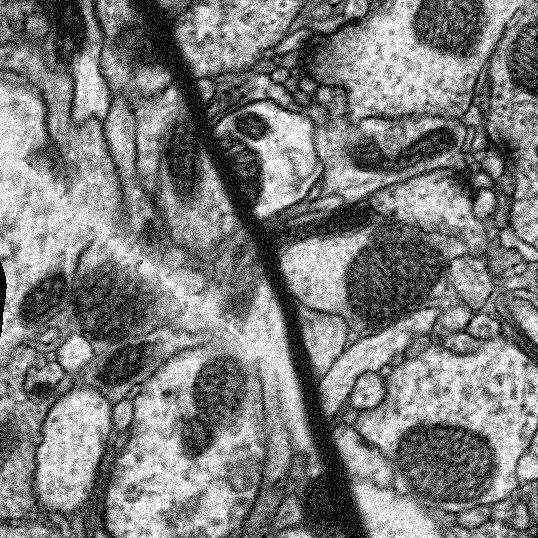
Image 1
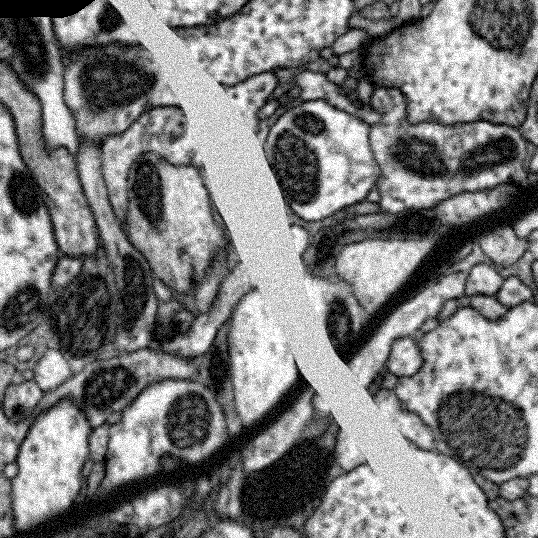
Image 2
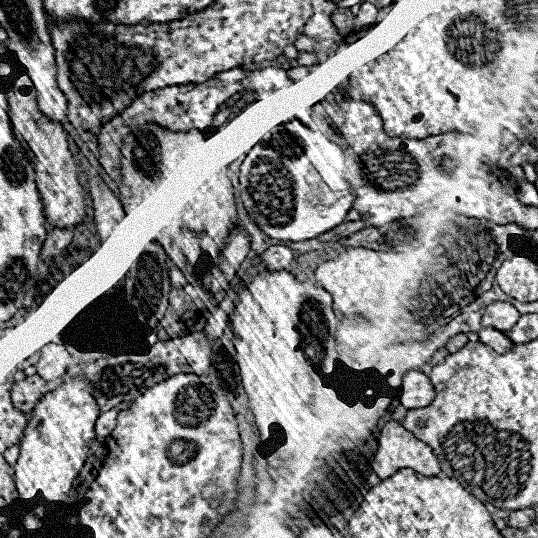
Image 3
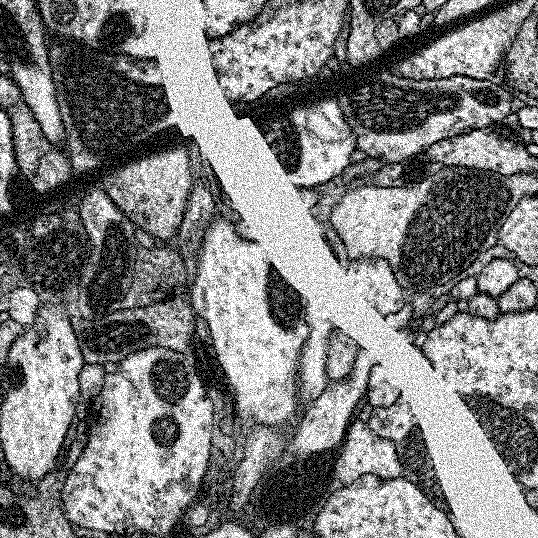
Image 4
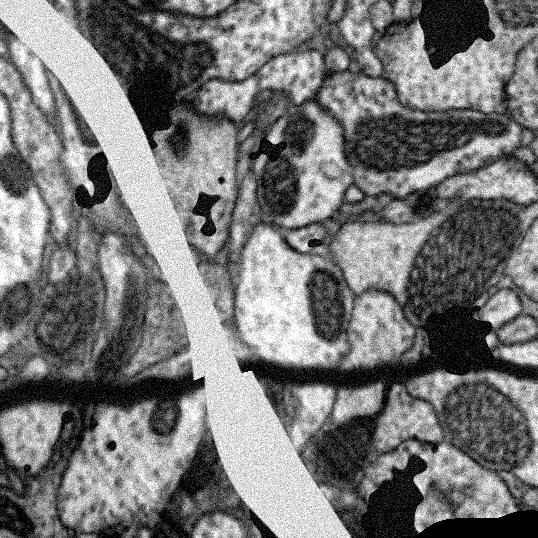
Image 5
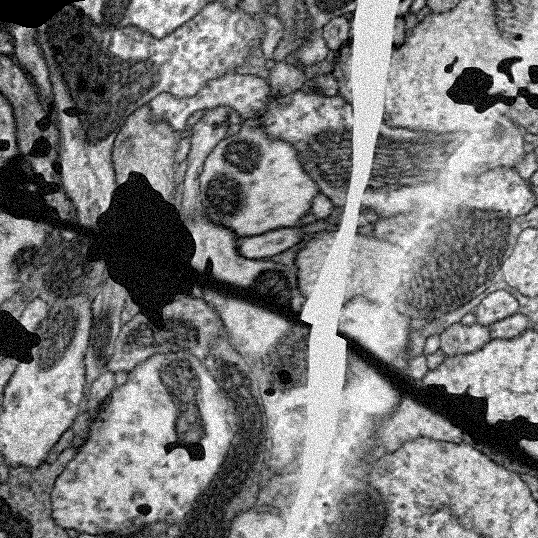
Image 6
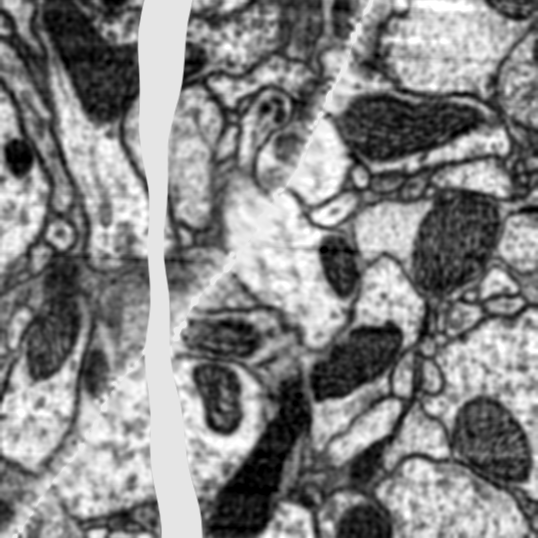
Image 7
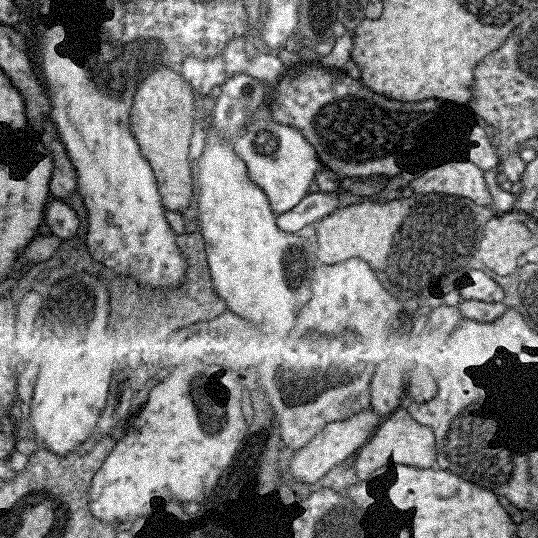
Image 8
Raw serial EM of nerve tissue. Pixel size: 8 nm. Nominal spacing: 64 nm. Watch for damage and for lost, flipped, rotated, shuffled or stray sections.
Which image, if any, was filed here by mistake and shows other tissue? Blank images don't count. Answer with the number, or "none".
none

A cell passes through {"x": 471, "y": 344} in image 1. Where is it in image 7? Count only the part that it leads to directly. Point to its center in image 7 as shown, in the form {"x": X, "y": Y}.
{"x": 461, "y": 317}

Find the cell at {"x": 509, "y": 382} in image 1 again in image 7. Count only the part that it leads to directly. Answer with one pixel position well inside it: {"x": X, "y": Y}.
{"x": 519, "y": 371}

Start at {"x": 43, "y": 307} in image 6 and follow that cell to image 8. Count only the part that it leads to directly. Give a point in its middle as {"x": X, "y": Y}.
{"x": 30, "y": 307}

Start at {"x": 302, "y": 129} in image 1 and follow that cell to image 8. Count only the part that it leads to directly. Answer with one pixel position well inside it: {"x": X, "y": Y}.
{"x": 279, "y": 159}

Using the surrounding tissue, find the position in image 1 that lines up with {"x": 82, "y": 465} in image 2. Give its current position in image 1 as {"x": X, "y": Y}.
{"x": 108, "y": 430}

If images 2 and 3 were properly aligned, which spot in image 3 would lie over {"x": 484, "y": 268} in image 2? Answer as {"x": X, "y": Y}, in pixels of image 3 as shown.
{"x": 500, "y": 310}

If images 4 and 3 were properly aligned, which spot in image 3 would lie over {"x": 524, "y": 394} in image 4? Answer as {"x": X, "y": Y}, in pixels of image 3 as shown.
{"x": 525, "y": 415}

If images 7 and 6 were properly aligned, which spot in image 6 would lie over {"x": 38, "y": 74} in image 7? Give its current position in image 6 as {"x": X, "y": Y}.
{"x": 39, "y": 86}

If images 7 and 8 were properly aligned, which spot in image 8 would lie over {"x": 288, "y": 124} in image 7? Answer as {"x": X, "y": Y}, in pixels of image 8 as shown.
{"x": 262, "y": 115}

